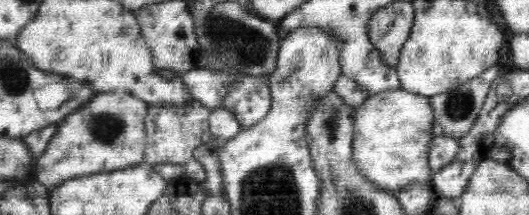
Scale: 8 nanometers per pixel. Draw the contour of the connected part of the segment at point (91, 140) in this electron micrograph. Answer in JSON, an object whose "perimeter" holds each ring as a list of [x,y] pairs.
{"perimeter":[[[129,92],[97,93],[91,101],[57,123],[57,133],[51,137],[41,157],[35,159],[34,180],[51,190],[75,177],[125,169],[137,163],[143,165],[144,121],[149,106]]]}

